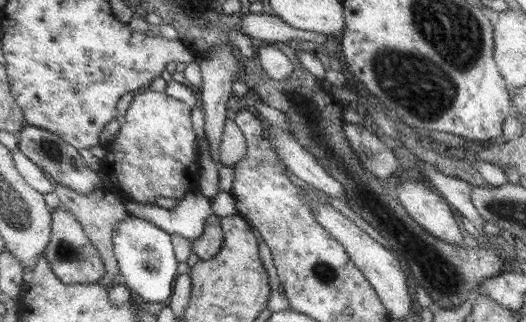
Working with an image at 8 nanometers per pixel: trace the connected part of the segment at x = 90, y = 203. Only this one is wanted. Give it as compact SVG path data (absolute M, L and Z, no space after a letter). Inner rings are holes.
M55 183L54 191L60 199L61 207L69 210L75 216L87 238L93 242L93 246L97 249L104 265L104 276L100 281L101 284L105 286L112 284L115 276L120 274L117 258L115 258L115 252L113 252L113 231L115 231L117 222L125 219L128 215L120 196L115 192L104 189L103 186L89 192L89 194L77 194L71 188L65 188L63 184Z

